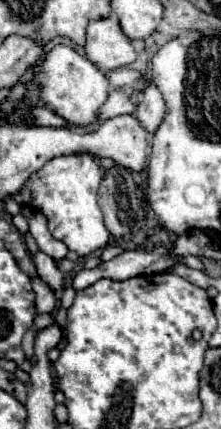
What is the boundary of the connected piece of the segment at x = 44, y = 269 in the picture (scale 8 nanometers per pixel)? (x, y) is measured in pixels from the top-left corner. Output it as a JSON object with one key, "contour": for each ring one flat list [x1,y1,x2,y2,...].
{"contour":[[40,251,40,253,34,255,34,263,36,263,36,269,38,269,40,279,46,281,54,291,60,291,62,289,62,283,64,283,64,275,58,271,54,259]]}

